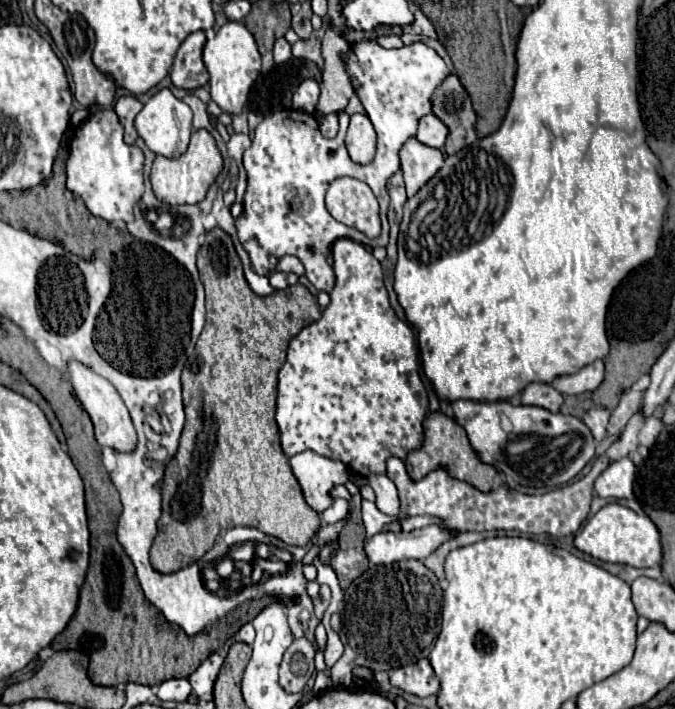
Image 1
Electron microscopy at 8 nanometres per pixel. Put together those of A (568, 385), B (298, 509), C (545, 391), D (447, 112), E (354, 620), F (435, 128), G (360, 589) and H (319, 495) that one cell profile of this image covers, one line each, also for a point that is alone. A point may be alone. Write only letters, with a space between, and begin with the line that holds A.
A
B
C
D
E G
F
H

